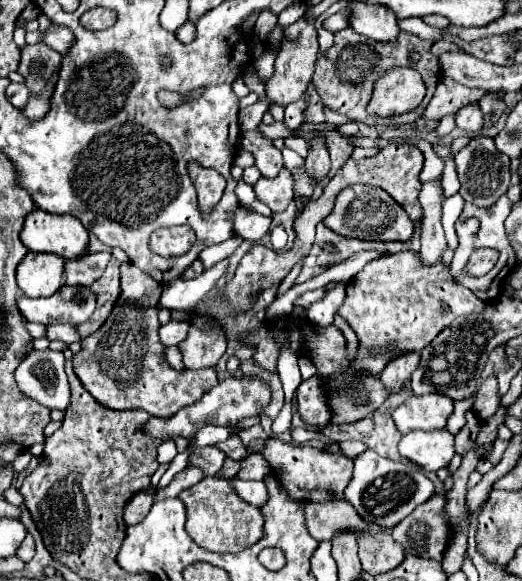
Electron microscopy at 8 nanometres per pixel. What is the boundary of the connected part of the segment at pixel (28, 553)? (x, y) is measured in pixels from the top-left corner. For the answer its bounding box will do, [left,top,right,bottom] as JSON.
[16,533,36,563]

